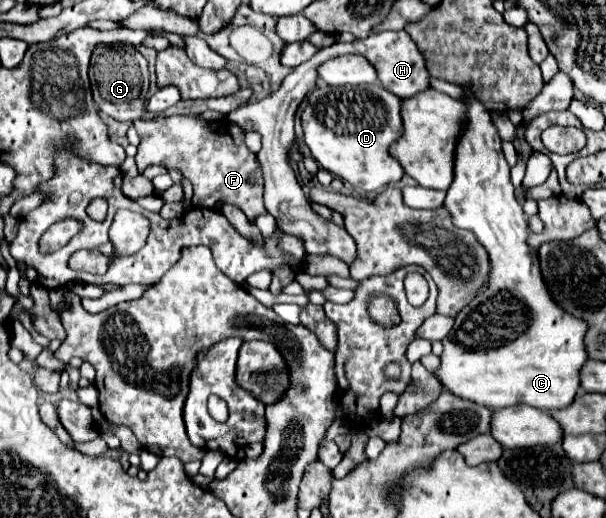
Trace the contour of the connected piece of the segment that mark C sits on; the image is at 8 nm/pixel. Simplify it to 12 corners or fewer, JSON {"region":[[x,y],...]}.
{"region":[[464,84],[444,208],[490,254],[434,374],[566,408],[586,324],[552,302],[502,138]]}

